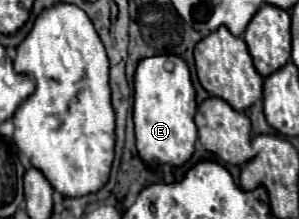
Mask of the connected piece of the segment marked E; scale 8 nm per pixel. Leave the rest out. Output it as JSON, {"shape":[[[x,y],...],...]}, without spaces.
{"shape":[[[178,56],[144,58],[134,76],[134,126],[138,154],[150,168],[162,164],[180,168],[192,158],[198,138],[194,114],[196,92],[186,62]]]}

